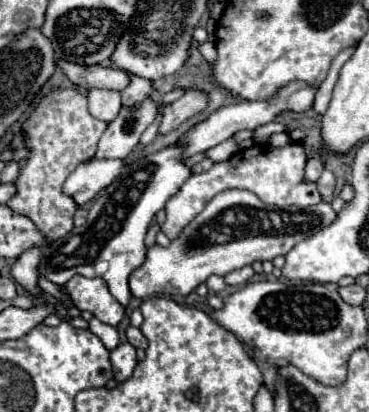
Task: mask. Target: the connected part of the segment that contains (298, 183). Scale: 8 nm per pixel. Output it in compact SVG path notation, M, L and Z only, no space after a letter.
M295 141L287 143L285 147L271 147L269 143L255 143L249 149L237 151L231 159L213 165L209 171L193 173L185 181L179 193L167 201L167 207L165 207L167 219L161 225L161 231L169 239L179 237L181 229L185 229L185 225L189 225L189 221L193 221L193 217L197 217L197 213L201 213L201 209L217 193L227 191L227 189L249 189L265 205L277 207L277 209L287 209L293 205L297 205L299 209L307 209L311 205L317 205L323 201L323 197L317 189L317 183L305 181L305 163L307 163L305 147L303 143L295 143Z

